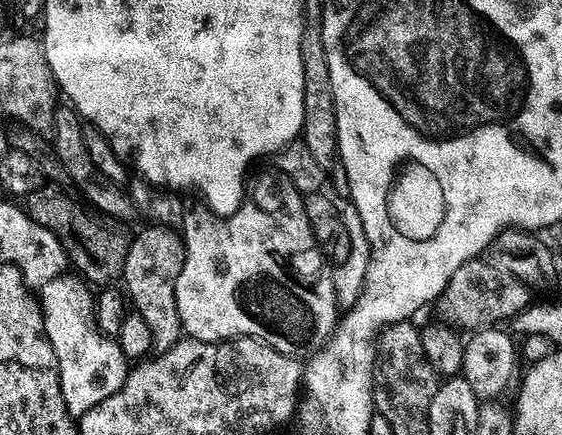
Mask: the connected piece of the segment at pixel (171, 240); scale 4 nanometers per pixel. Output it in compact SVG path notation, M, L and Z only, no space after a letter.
M151 223L151 226L148 229L143 229L140 233L136 232L134 236L131 238L131 246L129 247L129 251L127 252L127 258L125 259L125 263L123 264L123 271L121 274L121 281L124 281L127 284L127 293L126 296L129 298L131 296L131 301L133 304L134 312L140 313L149 325L149 329L152 331L152 339L154 341L154 348L156 350L162 351L164 349L172 349L172 347L178 343L181 339L181 326L179 323L179 316L177 315L177 299L175 298L175 284L177 283L177 275L181 275L181 267L183 266L183 260L185 259L185 251L187 250L186 246L183 245L182 236L178 232L175 233L168 227L166 224L163 223Z

